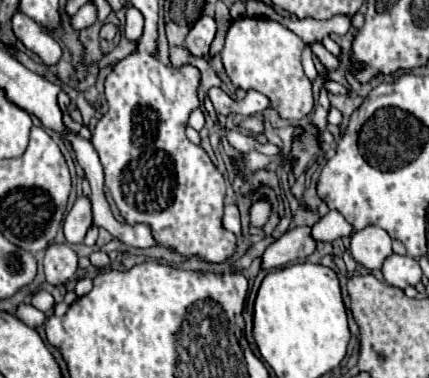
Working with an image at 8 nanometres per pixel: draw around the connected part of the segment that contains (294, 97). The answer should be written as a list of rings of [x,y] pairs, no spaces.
[[[238,18],[232,22],[226,44],[220,52],[222,64],[230,82],[242,90],[256,90],[268,96],[270,108],[274,108],[280,118],[298,120],[312,110],[312,84],[302,68],[302,52],[306,44],[292,30],[276,20],[264,18]]]

